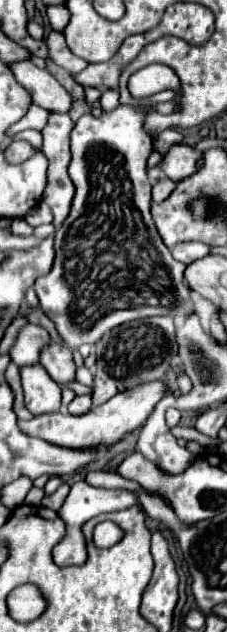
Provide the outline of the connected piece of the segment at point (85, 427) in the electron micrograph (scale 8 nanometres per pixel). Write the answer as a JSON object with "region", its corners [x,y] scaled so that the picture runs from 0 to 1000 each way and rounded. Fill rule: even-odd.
{"region":[[[656,603],[621,606],[604,612],[551,616],[489,628],[471,638],[436,644],[401,644],[374,657],[304,657],[304,653],[207,653],[106,666],[93,682],[137,691],[198,695],[233,704],[269,707],[322,707],[322,710],[383,710],[383,707],[436,707],[436,704],[498,704],[533,698],[559,685],[595,682],[639,669],[639,663],[665,657],[674,644],[700,638],[700,631],[727,625],[736,609],[718,603]]]}

